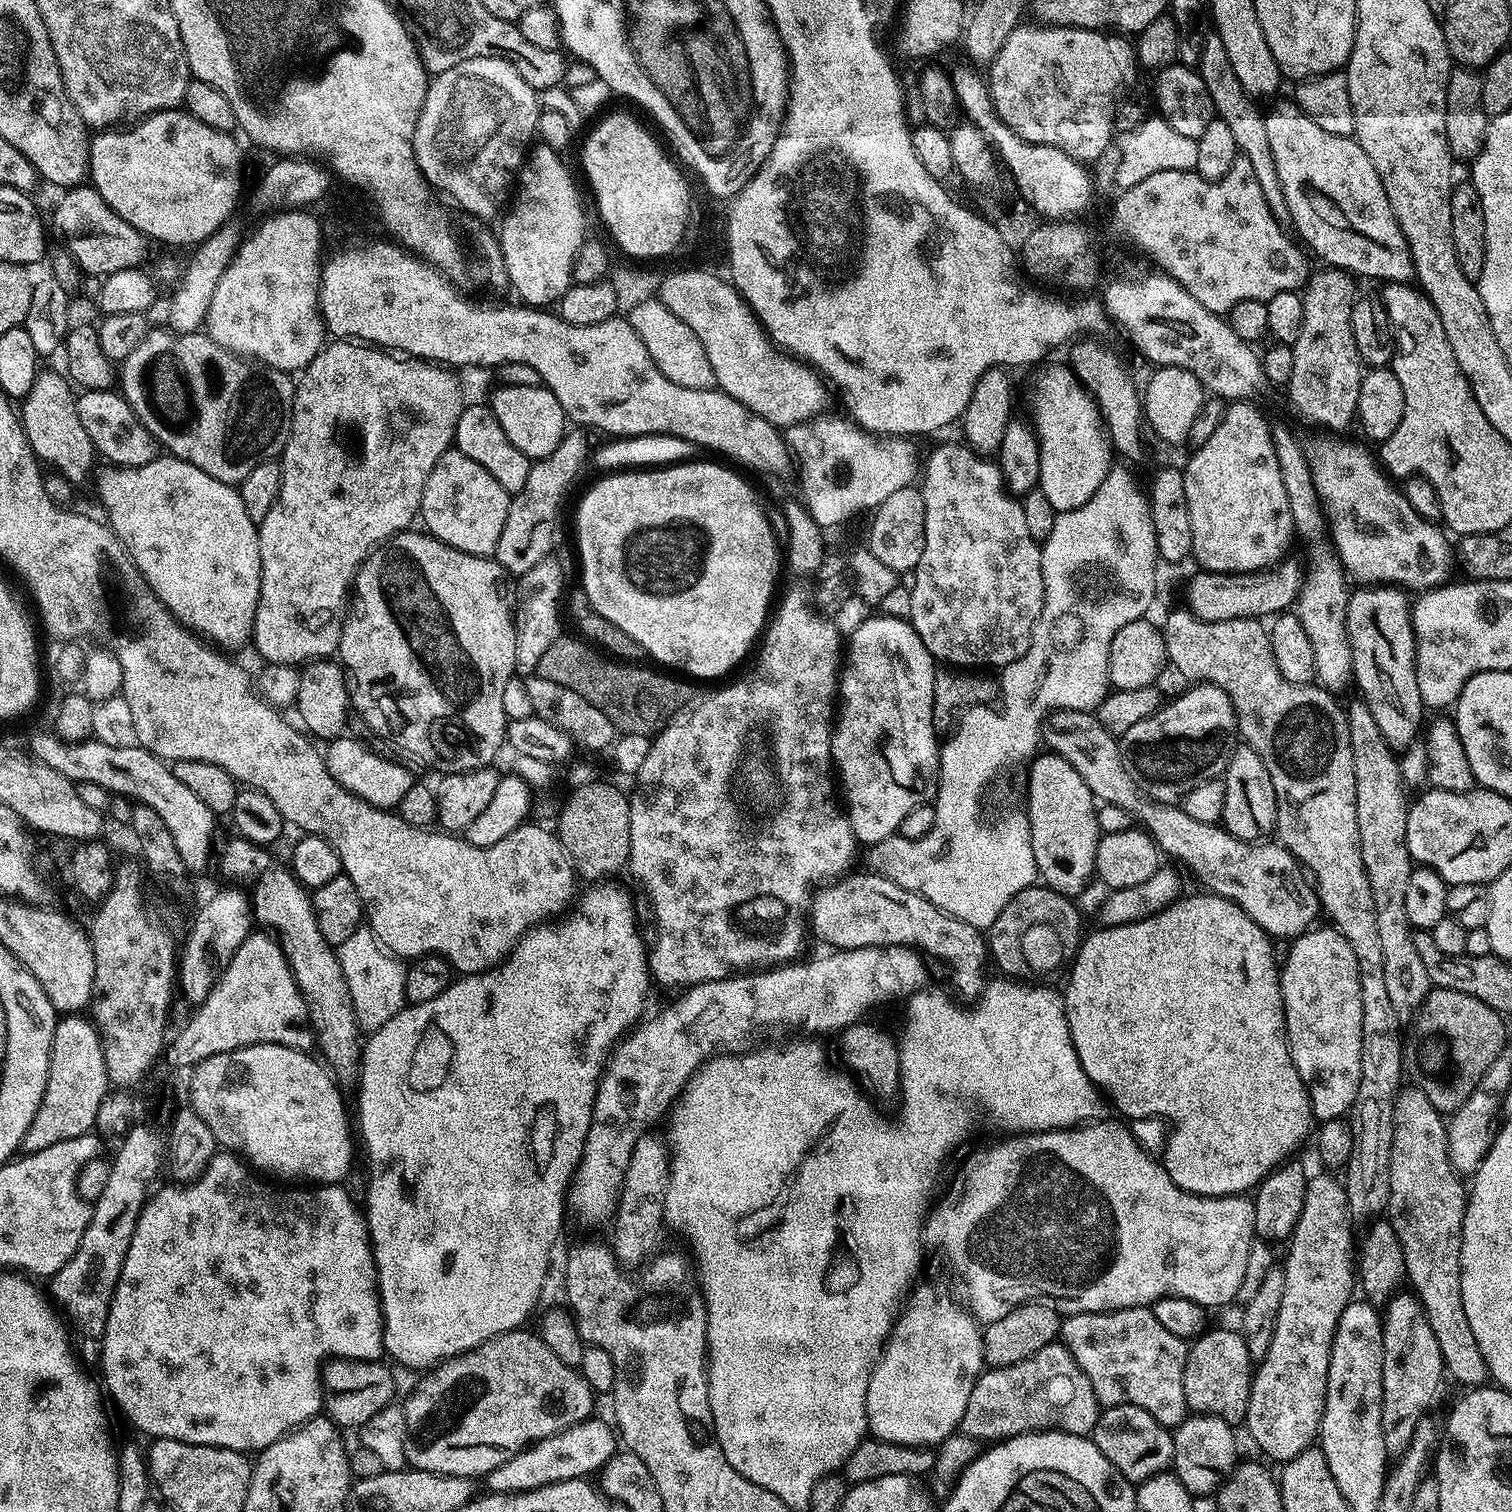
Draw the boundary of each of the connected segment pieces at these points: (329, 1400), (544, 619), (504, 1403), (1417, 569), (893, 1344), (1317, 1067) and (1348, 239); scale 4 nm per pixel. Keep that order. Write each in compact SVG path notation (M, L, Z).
M344 1357L329 1359L321 1371L324 1389L324 1412L337 1427L347 1430L359 1428L378 1410L390 1404L395 1397L391 1367L381 1361L352 1360Z
M549 558L538 562L538 566L530 566L530 570L522 573L519 580L520 604L518 600L518 607L514 612L516 621L514 658L516 659L516 672L519 675L526 676L535 673L538 658L542 658L542 654L546 654L546 650L550 650L550 646L562 635L562 629L560 629L560 595L564 592L564 568L556 561L556 558Z
M534 1331L524 1332L503 1332L502 1335L487 1340L485 1344L479 1344L477 1348L471 1348L468 1352L460 1352L449 1360L439 1361L427 1374L421 1375L416 1383L416 1388L409 1393L403 1401L404 1417L406 1418L406 1442L404 1443L404 1459L417 1472L434 1472L438 1476L467 1476L469 1478L483 1477L485 1474L494 1471L516 1455L517 1452L533 1445L537 1440L544 1440L555 1432L566 1430L578 1422L589 1419L592 1412L592 1389L580 1375L575 1367L565 1364L559 1360L558 1355L550 1350L549 1346Z
M1320 436L1306 444L1314 490L1318 492L1320 505L1324 508L1328 535L1345 573L1353 581L1360 580L1356 582L1364 586L1399 586L1404 590L1441 587L1451 577L1448 575L1452 572L1452 560L1454 564L1454 548L1453 545L1452 548L1448 545L1448 540L1444 537L1445 529L1439 523L1419 516L1414 506L1406 502L1403 491L1397 485L1396 488L1392 485L1395 483L1378 463L1373 449L1371 452L1367 448L1369 445L1364 444L1359 444L1356 440L1323 440Z
M932 1292L913 1295L892 1326L884 1351L880 1354L866 1390L868 1432L875 1439L905 1444L911 1448L939 1446L946 1437L953 1435L966 1414L966 1402L974 1382L985 1371L984 1338L979 1323L963 1307L956 1304L939 1304Z
M1320 927L1292 940L1290 958L1280 968L1280 989L1290 1058L1308 1091L1313 1117L1323 1122L1347 1117L1354 1098L1358 1098L1358 1082L1362 1078L1362 986L1358 982L1358 958L1354 958L1350 942L1335 927Z
M1291 99L1267 109L1264 121L1270 150L1274 153L1274 166L1278 166L1278 182L1282 182L1282 194L1286 194L1288 215L1291 223L1296 223L1295 235L1310 252L1312 247L1311 255L1321 256L1325 265L1342 268L1357 277L1369 276L1379 282L1411 281L1414 273L1410 246L1398 226L1398 218L1394 218L1394 210L1390 210L1390 198L1386 198L1386 190L1382 190L1382 178L1378 178L1378 170L1374 170L1359 142L1352 136L1326 134L1326 130Z

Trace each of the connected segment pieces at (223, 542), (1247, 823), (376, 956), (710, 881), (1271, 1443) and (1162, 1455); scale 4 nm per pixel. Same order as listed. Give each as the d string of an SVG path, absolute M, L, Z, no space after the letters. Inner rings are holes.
M171 454L146 462L146 466L105 469L96 488L108 515L107 523L150 590L154 590L178 623L205 641L224 650L249 643L260 597L260 533L258 525L246 515L239 491Z
M1247 746L1233 748L1232 757L1222 779L1226 786L1226 806L1222 824L1228 833L1239 840L1253 842L1271 837L1276 827L1276 795L1274 782L1270 782L1270 774L1259 754Z
M362 926L346 942L338 946L342 974L346 974L346 986L350 986L350 998L354 1006L356 1023L365 1033L377 1032L394 1014L406 1006L406 964L385 950L371 928Z
M792 596L780 609L775 609L770 623L759 645L760 657L749 676L741 678L737 684L728 684L717 692L705 696L693 695L682 710L673 714L667 726L657 732L649 746L649 753L641 769L634 775L636 789L630 792L630 854L627 867L640 879L648 900L652 903L652 916L656 919L656 941L651 941L648 954L648 971L651 979L660 984L668 984L675 990L684 990L707 980L721 980L733 970L748 970L753 966L772 966L779 962L793 961L800 948L800 936L796 932L784 932L780 940L763 940L760 936L747 936L732 928L732 912L741 904L748 903L756 896L778 898L788 910L794 910L810 896L808 887L815 880L828 882L839 878L853 867L852 854L858 849L856 835L850 830L850 822L841 805L832 797L834 780L830 775L832 762L832 729L834 727L834 701L838 696L838 673L842 667L842 637L831 619L814 611L811 603L804 604L800 596Z
M1313 1175L1308 1181L1306 1202L1298 1218L1298 1226L1292 1231L1287 1245L1288 1261L1282 1264L1286 1274L1286 1294L1282 1294L1282 1310L1278 1310L1278 1322L1274 1326L1274 1338L1270 1350L1259 1361L1252 1377L1246 1429L1252 1440L1272 1460L1287 1462L1302 1450L1313 1447L1320 1434L1320 1419L1324 1413L1324 1399L1328 1389L1328 1371L1334 1334L1338 1330L1338 1318L1342 1310L1354 1299L1354 1221L1348 1214L1344 1185L1335 1175Z
M1133 1404L1105 1407L1090 1434L1090 1439L1110 1458L1110 1462L1127 1480L1143 1482L1172 1464L1173 1433L1162 1427L1146 1410Z

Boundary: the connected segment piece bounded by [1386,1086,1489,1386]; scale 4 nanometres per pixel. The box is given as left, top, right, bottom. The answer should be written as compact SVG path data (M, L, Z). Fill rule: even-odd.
M1404 1086L1396 1093L1394 1102L1394 1130L1392 1131L1392 1153L1390 1154L1390 1198L1388 1199L1388 1210L1386 1219L1391 1224L1394 1234L1398 1234L1398 1242L1402 1246L1402 1254L1406 1258L1406 1280L1411 1291L1420 1298L1420 1305L1424 1313L1428 1315L1430 1330L1434 1330L1434 1338L1438 1338L1438 1350L1442 1350L1444 1367L1449 1377L1453 1376L1464 1386L1480 1386L1489 1379L1488 1367L1478 1350L1478 1342L1474 1342L1474 1330L1470 1330L1470 1322L1466 1322L1466 1306L1462 1306L1462 1290L1460 1289L1460 1247L1462 1246L1462 1226L1464 1224L1464 1205L1466 1203L1466 1184L1463 1179L1452 1169L1448 1160L1448 1129L1446 1120L1442 1113L1422 1094L1422 1090L1415 1086Z

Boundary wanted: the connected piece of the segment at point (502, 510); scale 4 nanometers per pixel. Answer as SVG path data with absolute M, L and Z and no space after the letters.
M449 450L438 458L422 490L419 519L431 535L454 550L475 556L495 557L498 537L506 526L506 514L512 496L484 467L466 458L466 454Z

